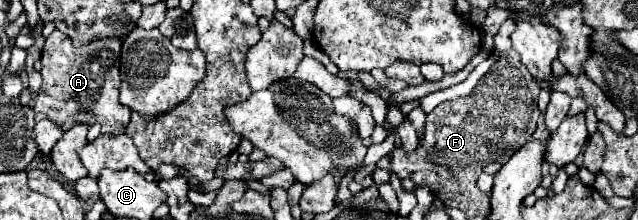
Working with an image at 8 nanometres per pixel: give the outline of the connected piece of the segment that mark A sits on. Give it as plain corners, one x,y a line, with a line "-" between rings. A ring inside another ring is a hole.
59,30
47,38
41,54
43,86
35,98
35,112
43,112
49,120
57,122
63,130
73,124
101,124
103,134
121,134
131,118
131,110
119,102
119,62
123,38
103,38
75,48
71,38

